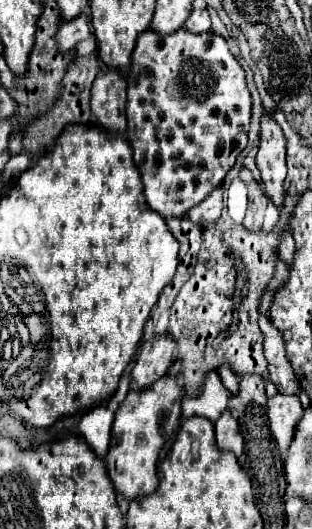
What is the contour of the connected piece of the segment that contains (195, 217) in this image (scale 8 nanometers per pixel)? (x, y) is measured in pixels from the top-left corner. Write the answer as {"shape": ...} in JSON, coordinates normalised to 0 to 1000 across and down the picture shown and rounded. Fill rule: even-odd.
{"shape":[[[692,355],[679,359],[641,386],[628,386],[609,401],[603,412],[615,412],[615,420],[641,420],[641,427],[667,427],[686,416],[705,412],[718,386],[712,386],[712,359]]]}

